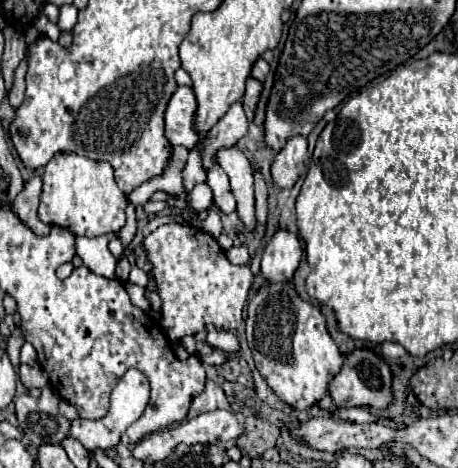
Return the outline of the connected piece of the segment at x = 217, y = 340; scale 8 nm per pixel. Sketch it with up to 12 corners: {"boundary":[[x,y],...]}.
{"boundary":[[208,332],[206,342],[228,354],[240,352],[232,332]]}

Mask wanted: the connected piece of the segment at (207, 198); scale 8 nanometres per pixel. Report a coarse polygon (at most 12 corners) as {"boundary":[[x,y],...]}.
{"boundary":[[208,184],[190,192],[192,208],[210,208],[212,190]]}

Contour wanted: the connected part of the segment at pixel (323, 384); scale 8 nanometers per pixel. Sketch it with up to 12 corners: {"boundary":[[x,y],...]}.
{"boundary":[[294,282],[248,302],[258,372],[298,410],[314,406],[344,356]]}

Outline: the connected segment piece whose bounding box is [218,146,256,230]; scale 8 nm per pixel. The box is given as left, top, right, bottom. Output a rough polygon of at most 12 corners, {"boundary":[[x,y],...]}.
{"boundary":[[234,146],[218,164],[230,178],[244,228],[252,230],[254,184],[250,162]]}

